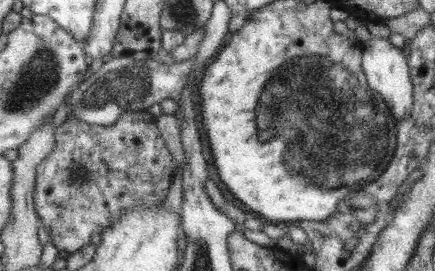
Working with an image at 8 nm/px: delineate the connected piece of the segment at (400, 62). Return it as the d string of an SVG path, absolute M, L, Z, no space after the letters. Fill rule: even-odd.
M372 36L363 43L360 54L361 69L369 88L383 98L393 118L396 120L407 118L412 106L412 83L402 50L394 47L387 38Z

